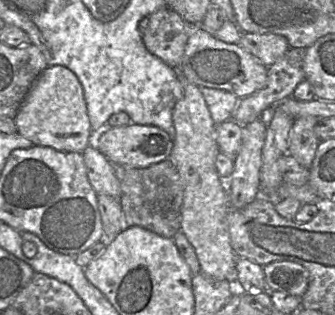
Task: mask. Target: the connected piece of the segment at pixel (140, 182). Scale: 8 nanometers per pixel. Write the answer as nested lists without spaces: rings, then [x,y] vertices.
[[[168,158],[147,168],[130,168],[112,164],[121,186],[120,204],[126,228],[139,226],[165,238],[174,238],[180,230],[180,213],[184,190],[173,161]]]

